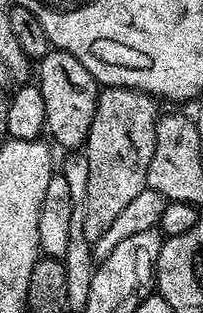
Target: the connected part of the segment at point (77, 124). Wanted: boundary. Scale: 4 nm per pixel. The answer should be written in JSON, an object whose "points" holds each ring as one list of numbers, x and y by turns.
{"points":[[52,48,37,61,37,84,41,99,45,99,46,132,51,133,50,140,63,148,63,151,75,151,86,146,89,127,97,107,101,86,89,71,73,55,62,49]]}

